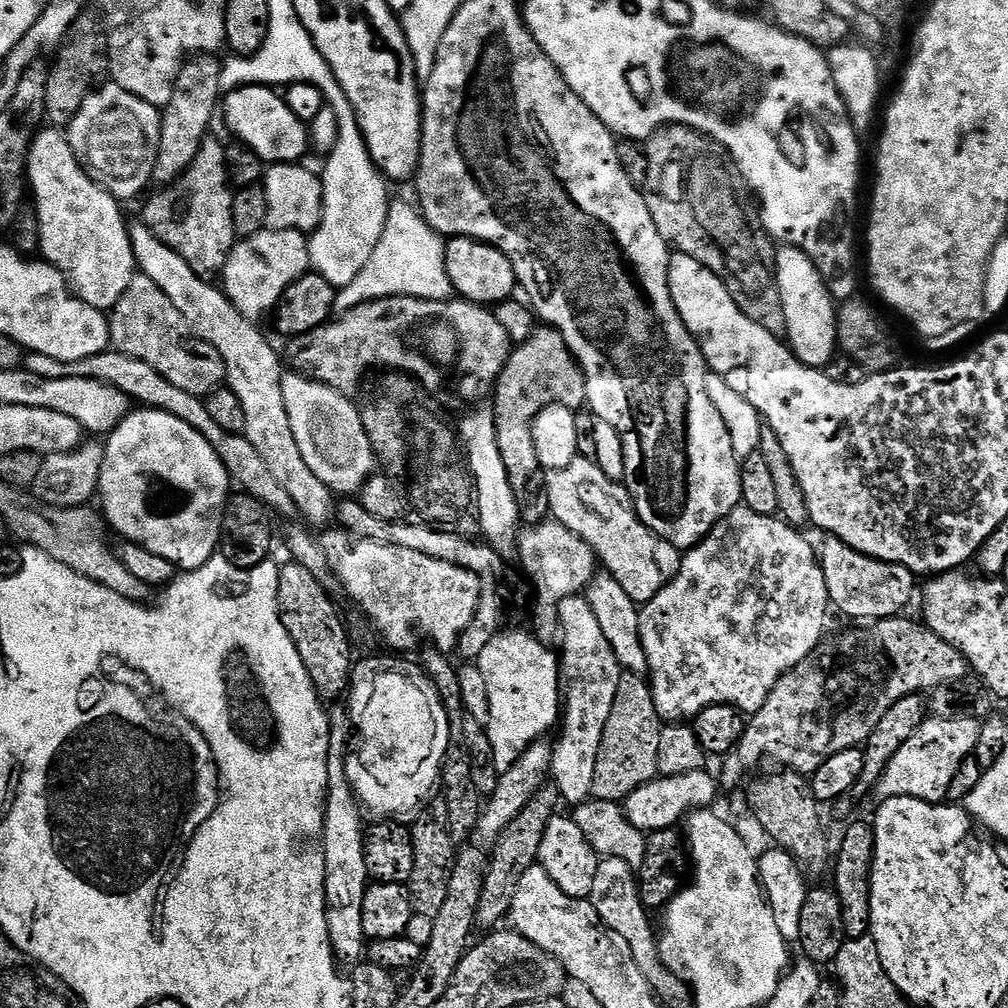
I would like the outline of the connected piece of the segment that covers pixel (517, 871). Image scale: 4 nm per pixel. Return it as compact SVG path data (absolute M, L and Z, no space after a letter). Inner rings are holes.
M553 784L541 787L522 813L501 832L489 855L488 871L484 876L481 901L476 910L475 927L477 929L492 930L497 927L500 919L507 917L514 906L514 894L518 894L518 882L526 874L526 870L534 867L540 855L542 838L545 837L546 826L549 820L561 807L560 791Z

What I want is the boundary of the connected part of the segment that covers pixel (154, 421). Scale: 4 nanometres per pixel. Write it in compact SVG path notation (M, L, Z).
M140 406L136 412L129 411L124 420L113 432L107 433L106 443L104 447L104 461L101 462L100 485L98 491L98 500L104 503L102 507L102 515L111 526L111 529L121 532L125 541L140 544L146 550L150 550L154 554L158 554L162 558L166 558L171 564L175 564L177 569L191 570L201 568L210 557L217 555L220 546L220 527L224 525L224 508L228 505L230 495L230 477L226 466L222 462L222 458L218 458L218 454L214 450L214 446L210 446L210 442L202 434L198 434L198 430L194 430L194 426L190 426L186 422L182 422L182 418L178 418L169 412L159 412L157 408Z

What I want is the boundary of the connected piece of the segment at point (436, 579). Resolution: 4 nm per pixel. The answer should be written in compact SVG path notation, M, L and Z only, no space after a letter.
M343 530L324 532L320 536L320 548L324 551L324 560L332 567L338 583L344 592L372 619L380 636L389 644L389 649L404 650L416 644L416 631L431 642L440 652L449 654L457 651L460 636L470 626L480 607L480 580L470 570L454 566L450 562L442 562L438 558L430 558L426 554L418 554L418 550L410 550L393 544L383 544L377 540L353 539Z

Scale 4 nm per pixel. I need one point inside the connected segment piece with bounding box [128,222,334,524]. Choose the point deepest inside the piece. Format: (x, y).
(252, 369)

